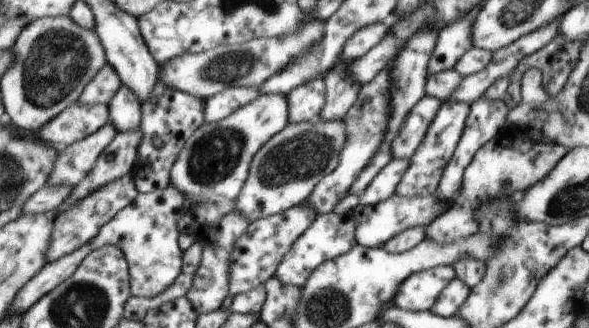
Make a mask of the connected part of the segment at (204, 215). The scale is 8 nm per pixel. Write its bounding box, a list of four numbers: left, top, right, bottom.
[170,94,287,237]

